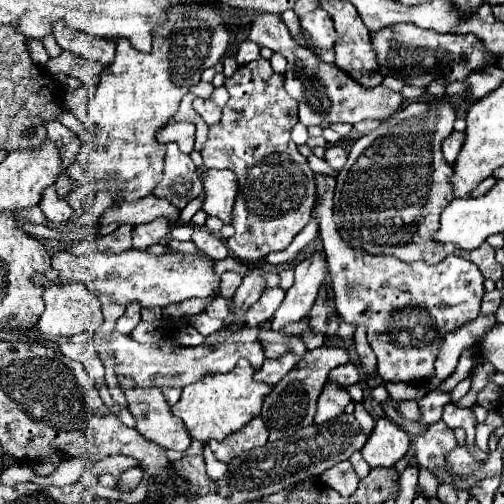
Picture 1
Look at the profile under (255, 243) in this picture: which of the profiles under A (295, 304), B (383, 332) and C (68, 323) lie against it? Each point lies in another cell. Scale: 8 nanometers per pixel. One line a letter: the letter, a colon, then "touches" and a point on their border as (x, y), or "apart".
A: apart
B: touches (313, 205)
C: apart

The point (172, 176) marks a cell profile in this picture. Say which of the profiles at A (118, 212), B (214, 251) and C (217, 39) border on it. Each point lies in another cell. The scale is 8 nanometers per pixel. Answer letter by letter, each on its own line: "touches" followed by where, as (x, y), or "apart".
A: touches (167, 200)
B: apart
C: touches (162, 168)

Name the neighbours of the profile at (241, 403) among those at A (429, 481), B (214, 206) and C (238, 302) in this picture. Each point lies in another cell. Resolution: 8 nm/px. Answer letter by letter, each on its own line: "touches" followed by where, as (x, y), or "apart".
A: apart
B: apart
C: apart

